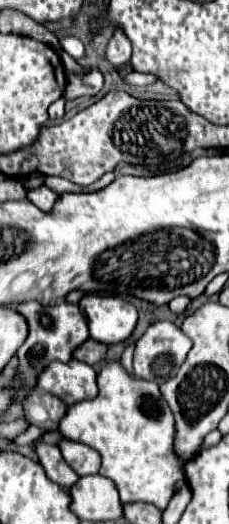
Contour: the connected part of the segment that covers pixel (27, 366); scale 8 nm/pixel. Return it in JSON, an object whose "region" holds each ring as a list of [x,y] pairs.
{"region":[[[26,301],[26,303],[16,305],[16,311],[20,311],[20,315],[24,315],[24,319],[28,323],[28,337],[22,343],[22,347],[18,349],[18,359],[20,359],[18,383],[24,383],[24,391],[26,391],[36,385],[40,371],[48,363],[72,359],[72,351],[88,339],[88,325],[86,325],[86,319],[80,313],[78,305],[72,305],[66,301],[62,301],[58,305],[50,305],[50,307],[44,307],[38,301]]]}

